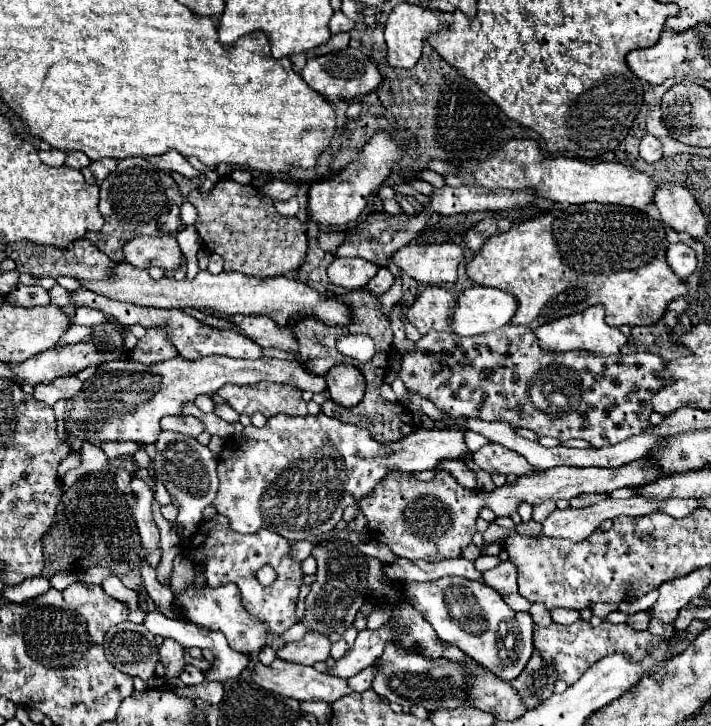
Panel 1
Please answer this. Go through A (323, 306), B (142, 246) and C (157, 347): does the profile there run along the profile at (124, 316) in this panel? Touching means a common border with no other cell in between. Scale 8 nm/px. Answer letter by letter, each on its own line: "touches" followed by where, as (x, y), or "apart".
A: touches (129, 302)
B: apart
C: touches (165, 337)

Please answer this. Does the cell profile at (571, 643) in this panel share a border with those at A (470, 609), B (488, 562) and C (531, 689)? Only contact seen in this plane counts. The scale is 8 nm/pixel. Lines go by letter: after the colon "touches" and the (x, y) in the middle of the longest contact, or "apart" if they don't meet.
A: touches (532, 637)
B: apart
C: touches (547, 662)

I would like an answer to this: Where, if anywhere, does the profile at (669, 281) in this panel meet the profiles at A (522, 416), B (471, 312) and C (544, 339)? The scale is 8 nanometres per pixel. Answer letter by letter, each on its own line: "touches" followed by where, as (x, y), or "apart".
A: touches (522, 325)
B: touches (503, 291)
C: touches (582, 311)

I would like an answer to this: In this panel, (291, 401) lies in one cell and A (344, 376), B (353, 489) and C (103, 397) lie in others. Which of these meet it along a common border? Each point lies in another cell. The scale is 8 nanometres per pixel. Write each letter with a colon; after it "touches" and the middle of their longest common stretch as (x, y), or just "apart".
A: apart
B: touches (288, 414)
C: touches (258, 383)

